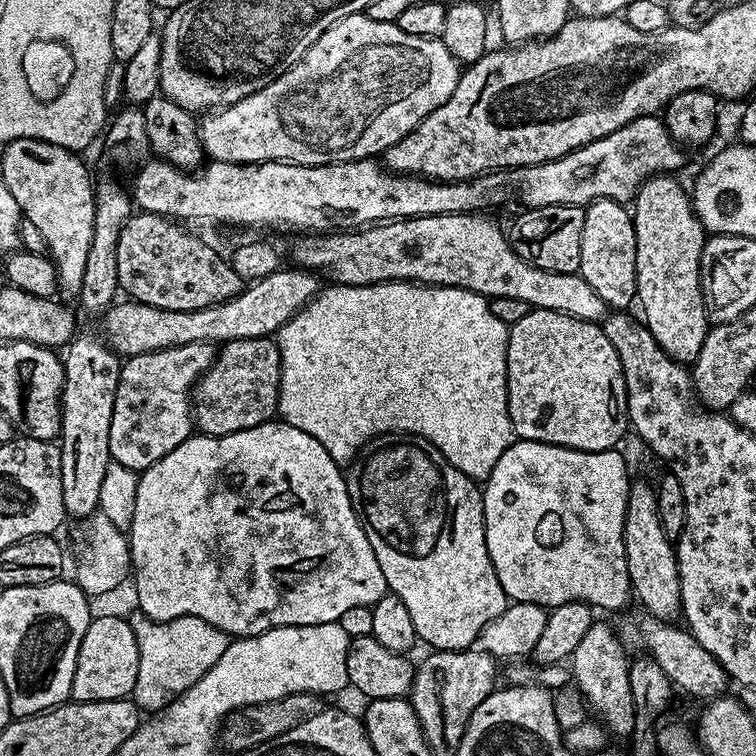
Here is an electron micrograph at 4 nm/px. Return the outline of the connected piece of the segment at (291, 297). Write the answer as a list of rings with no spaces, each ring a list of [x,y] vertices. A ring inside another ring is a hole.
[[[277,270],[255,281],[241,296],[225,304],[213,303],[196,312],[162,310],[149,304],[113,303],[104,320],[106,344],[120,358],[157,352],[160,348],[177,348],[201,342],[227,342],[230,340],[258,340],[279,333],[280,329],[317,295],[316,280],[311,271]],[[216,304],[216,305],[215,305]],[[272,332],[272,333],[271,333]]]

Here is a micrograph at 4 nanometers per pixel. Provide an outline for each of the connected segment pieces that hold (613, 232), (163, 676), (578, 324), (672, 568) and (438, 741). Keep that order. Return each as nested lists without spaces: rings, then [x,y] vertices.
[[[596,200],[584,208],[580,277],[612,310],[628,310],[636,300],[636,226],[634,216],[618,200]]]
[[[136,614],[136,617],[131,617],[130,623],[138,642],[138,678],[131,699],[135,700],[137,708],[148,714],[158,714],[166,705],[173,704],[182,693],[190,690],[190,686],[194,686],[194,682],[198,682],[198,678],[202,678],[202,674],[206,674],[206,670],[210,670],[210,666],[214,666],[222,654],[226,654],[226,646],[230,643],[227,632],[193,616],[174,618],[160,624],[143,614]]]
[[[545,308],[530,310],[517,324],[511,325],[508,333],[508,413],[512,419],[513,433],[521,440],[537,440],[587,452],[601,452],[607,448],[616,448],[619,440],[624,436],[624,431],[627,433],[630,428],[628,403],[622,362],[618,358],[618,350],[610,346],[610,338],[606,338],[603,327],[590,320],[575,320],[573,316],[566,316],[563,312],[548,312]]]
[[[633,479],[628,486],[628,505],[624,523],[626,566],[632,579],[635,599],[640,600],[643,611],[657,620],[672,622],[681,615],[680,575],[673,541],[662,530],[656,505],[656,489],[651,483]]]
[[[483,650],[433,651],[415,669],[410,699],[428,745],[437,753],[455,750],[476,707],[497,687],[497,657]]]

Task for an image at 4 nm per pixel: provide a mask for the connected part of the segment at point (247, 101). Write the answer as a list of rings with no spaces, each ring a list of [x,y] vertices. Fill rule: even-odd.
[[[356,12],[354,15],[342,18],[330,25],[318,38],[318,42],[314,42],[310,46],[310,50],[304,52],[304,56],[298,63],[290,66],[281,76],[275,76],[265,88],[242,98],[236,104],[229,104],[226,108],[205,115],[198,124],[200,141],[204,144],[205,153],[213,161],[232,164],[266,163],[268,161],[304,165],[341,164],[347,160],[376,158],[387,148],[394,146],[402,138],[406,138],[406,134],[413,132],[435,108],[442,106],[442,102],[446,102],[446,98],[450,98],[450,94],[456,89],[456,81],[460,79],[460,73],[458,61],[452,57],[450,50],[446,50],[443,39],[418,38],[414,34],[406,34],[406,30],[402,30],[394,22],[378,22],[364,12]]]

